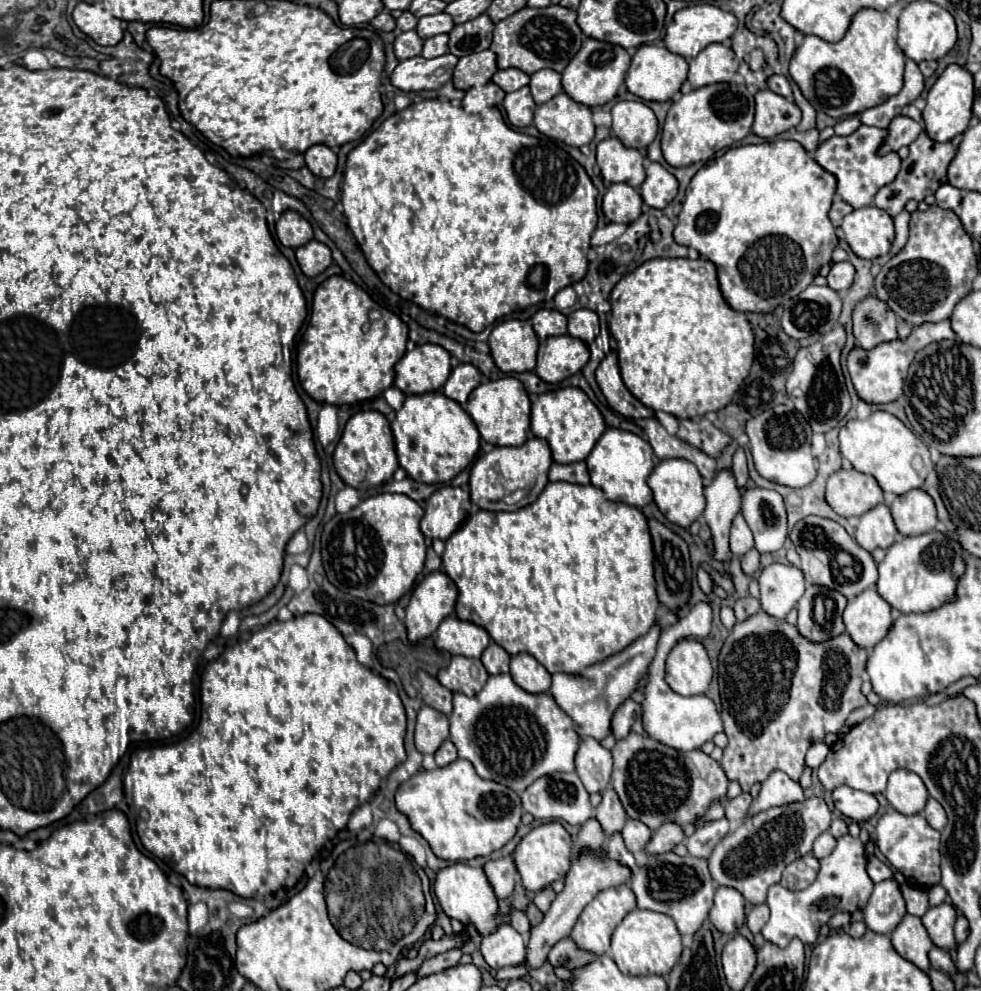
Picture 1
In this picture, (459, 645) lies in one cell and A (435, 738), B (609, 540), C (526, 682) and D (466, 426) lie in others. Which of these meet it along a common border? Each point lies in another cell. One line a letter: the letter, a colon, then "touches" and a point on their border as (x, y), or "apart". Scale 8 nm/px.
A: apart
B: touches (474, 624)
C: apart
D: apart

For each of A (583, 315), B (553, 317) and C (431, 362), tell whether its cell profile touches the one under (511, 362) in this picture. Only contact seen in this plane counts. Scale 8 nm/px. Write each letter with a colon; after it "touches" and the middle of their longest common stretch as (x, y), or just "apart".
A: apart
B: touches (534, 330)
C: apart

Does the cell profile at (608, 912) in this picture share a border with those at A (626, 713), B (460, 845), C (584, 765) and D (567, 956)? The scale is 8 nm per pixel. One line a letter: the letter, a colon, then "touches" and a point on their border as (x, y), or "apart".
A: apart
B: apart
C: apart
D: touches (582, 947)

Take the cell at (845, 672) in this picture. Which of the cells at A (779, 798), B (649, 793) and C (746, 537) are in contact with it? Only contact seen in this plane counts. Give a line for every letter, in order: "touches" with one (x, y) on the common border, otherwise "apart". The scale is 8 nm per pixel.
A: touches (784, 772)
B: touches (724, 772)
C: apart

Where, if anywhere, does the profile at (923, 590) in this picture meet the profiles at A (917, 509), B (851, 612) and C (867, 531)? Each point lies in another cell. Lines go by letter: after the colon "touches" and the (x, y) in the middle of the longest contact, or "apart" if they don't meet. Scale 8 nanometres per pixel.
A: touches (919, 534)
B: touches (884, 599)
C: touches (891, 544)

